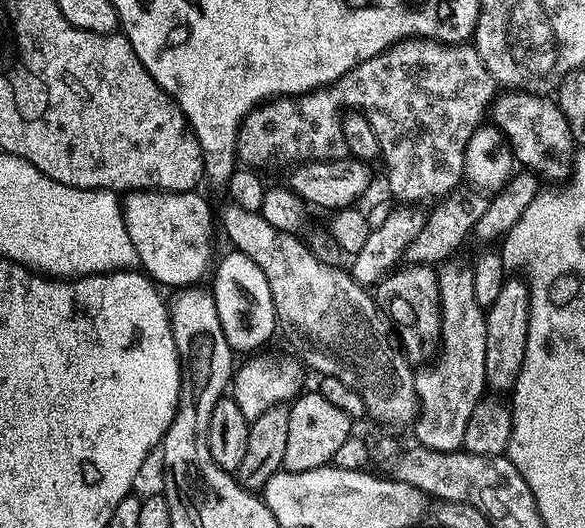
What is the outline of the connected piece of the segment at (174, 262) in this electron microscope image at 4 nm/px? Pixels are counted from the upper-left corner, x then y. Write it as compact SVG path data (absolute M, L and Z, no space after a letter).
M197 190L131 191L122 205L128 237L132 237L132 245L136 245L141 270L173 289L189 289L201 284L215 258L216 219L210 216L209 201L198 194Z

